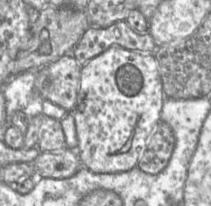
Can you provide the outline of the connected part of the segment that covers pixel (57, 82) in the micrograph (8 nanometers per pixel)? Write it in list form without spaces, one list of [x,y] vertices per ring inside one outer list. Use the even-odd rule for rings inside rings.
[[[68,53],[36,70],[35,109],[41,112],[42,100],[46,99],[71,112],[76,105],[81,67],[72,53]]]

